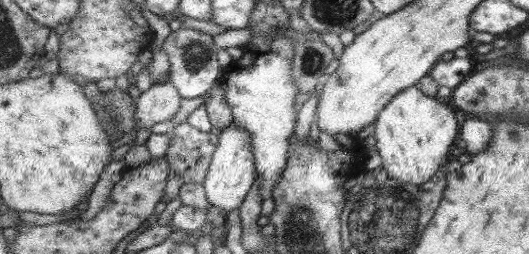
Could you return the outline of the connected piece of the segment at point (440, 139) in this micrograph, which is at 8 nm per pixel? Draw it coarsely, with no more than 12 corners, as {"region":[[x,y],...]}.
{"region":[[416,86],[374,120],[381,168],[423,184],[457,136],[453,112]]}

